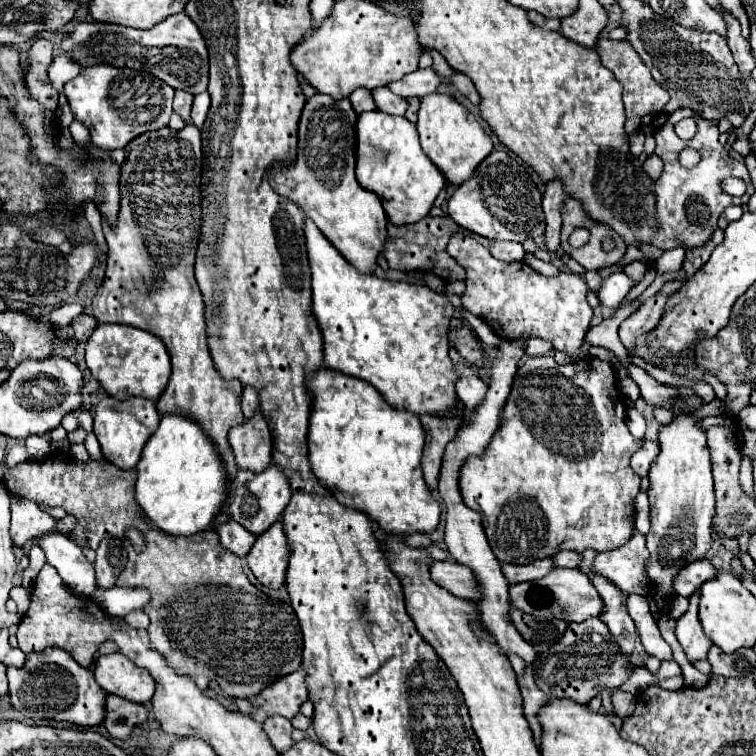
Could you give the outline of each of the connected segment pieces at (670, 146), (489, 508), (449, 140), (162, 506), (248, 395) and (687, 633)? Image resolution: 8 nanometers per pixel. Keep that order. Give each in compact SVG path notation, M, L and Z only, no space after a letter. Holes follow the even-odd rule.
M680 108L680 110L672 112L668 116L666 124L654 134L654 138L656 138L656 154L662 158L664 170L662 170L662 176L658 178L658 182L654 184L654 188L656 188L656 222L658 222L658 226L656 226L656 230L652 230L654 232L652 244L660 250L674 250L678 246L682 246L686 250L700 248L710 240L710 236L718 228L716 222L718 222L720 214L732 204L744 204L746 202L744 196L752 196L754 186L750 182L748 170L742 162L736 162L734 158L730 158L726 148L718 142L716 122L698 118L690 108ZM682 118L696 118L698 132L690 140L680 140L674 132L674 124L680 122ZM684 146L694 146L700 152L702 162L698 166L682 168L678 164L678 152ZM726 176L742 178L748 184L748 192L742 198L734 198L734 196L724 194L720 190L720 180L724 180Z
M528 358L528 362L518 368L510 396L504 406L502 422L500 422L498 430L494 432L492 442L488 444L488 448L484 450L482 456L468 458L468 462L462 464L460 476L458 476L462 500L468 508L480 512L480 516L484 520L484 532L486 532L488 544L500 562L530 564L534 560L548 558L560 550L582 552L584 548L596 548L598 552L604 552L604 550L612 550L612 548L628 542L628 538L636 530L636 526L634 526L634 500L636 500L636 494L640 492L640 476L632 470L630 456L642 446L642 440L634 440L634 436L630 434L630 430L626 426L626 408L628 408L628 404L618 390L614 368L600 358L598 360L584 358L580 362L572 362L572 364L560 366L560 368L554 362L554 358Z
M426 94L420 98L420 110L418 110L418 134L420 134L420 144L428 158L444 172L448 174L450 184L462 184L466 182L476 166L492 152L492 140L480 126L480 122L470 114L456 98L448 94Z
M162 414L160 426L146 442L136 470L138 504L160 530L172 536L208 530L228 498L228 472L216 444L194 418L184 414Z
M244 386L244 392L242 392L242 410L244 410L244 416L250 418L252 412L258 408L258 392L256 388L252 386Z
M694 592L690 596L690 608L678 620L678 626L676 626L676 636L688 656L688 662L704 660L712 646L712 642L706 638L706 634L702 632L702 626L698 622L698 598L700 598L700 592Z

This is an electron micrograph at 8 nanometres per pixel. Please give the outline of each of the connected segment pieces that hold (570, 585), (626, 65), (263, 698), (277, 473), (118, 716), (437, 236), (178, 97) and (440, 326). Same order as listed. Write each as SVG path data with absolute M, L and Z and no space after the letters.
M554 568L548 576L524 584L510 584L510 606L542 618L560 618L566 622L582 622L590 616L600 616L602 600L590 578L580 570Z
M600 38L596 42L594 48L602 60L602 64L612 70L612 74L616 76L616 80L624 86L624 106L626 106L626 134L630 136L632 132L642 128L642 120L644 118L654 118L656 114L660 114L666 106L666 102L670 100L666 90L652 78L648 66L640 60L640 56L636 54L636 50L632 46L628 46L628 42L618 42L618 40L608 40L608 38Z
M298 668L296 672L280 678L266 690L262 690L256 698L252 698L258 710L252 714L258 722L264 722L266 716L280 714L284 718L294 718L300 706L308 700L308 686L306 686L306 672Z
M270 464L264 472L258 472L258 474L238 468L236 478L230 482L228 514L232 520L242 524L254 536L268 530L282 516L288 502L290 502L290 482L286 474L274 464Z
M112 694L106 696L106 716L102 724L112 738L118 740L130 738L134 726L142 724L146 718L148 718L148 710L142 704Z
M426 216L424 220L420 220L416 224L406 224L406 226L394 226L392 222L388 222L388 238L384 242L384 258L386 258L388 266L396 268L396 270L434 272L444 282L464 280L466 270L446 252L448 240L458 232L464 232L464 230L456 222L452 222L452 218L448 218L448 216Z
M176 90L174 94L174 112L178 112L186 124L190 124L190 108L192 108L192 94L184 90Z
M306 216L306 224L304 224L304 238L306 238L306 250L308 250L308 262L310 262L310 270L312 270L312 314L322 330L323 336L323 366L328 370L336 370L360 380L370 382L374 388L380 390L380 394L388 400L388 404L392 404L398 410L410 410L414 414L448 414L454 410L456 406L456 390L454 390L454 382L456 382L456 370L452 366L452 360L448 356L448 324L450 318L454 314L454 306L448 302L448 298L444 294L438 294L434 290L430 290L428 286L420 286L420 284L408 284L408 282L394 282L394 280L384 280L378 278L374 274L360 274L352 264L348 264L348 260L338 254L338 250L320 234L318 226Z

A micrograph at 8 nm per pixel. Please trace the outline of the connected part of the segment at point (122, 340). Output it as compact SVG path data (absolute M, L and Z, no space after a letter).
M100 324L92 332L86 342L86 366L104 390L118 400L128 396L156 400L170 378L170 354L160 338L124 324Z

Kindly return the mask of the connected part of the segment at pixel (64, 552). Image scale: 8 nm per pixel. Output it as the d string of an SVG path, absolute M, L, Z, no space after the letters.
M50 532L40 536L40 546L46 560L58 570L66 586L78 596L90 596L96 590L96 576L92 562L84 556L82 548L74 544L66 534Z

